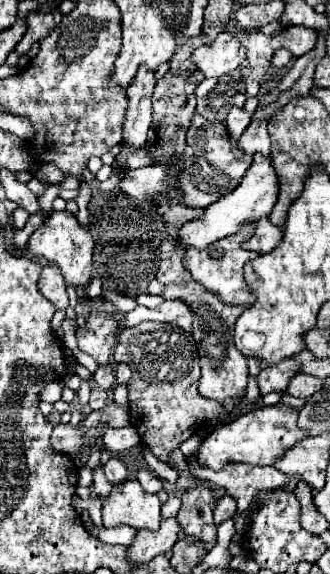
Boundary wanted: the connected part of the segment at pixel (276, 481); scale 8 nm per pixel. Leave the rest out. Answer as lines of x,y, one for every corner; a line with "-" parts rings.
229,463
221,471
193,469
191,473
197,479
209,479
221,485
227,491
227,495
231,495
237,501
235,517
249,509
253,493
259,493
261,489
279,489
285,487
289,481
289,475
277,471
275,467
255,467
245,463

